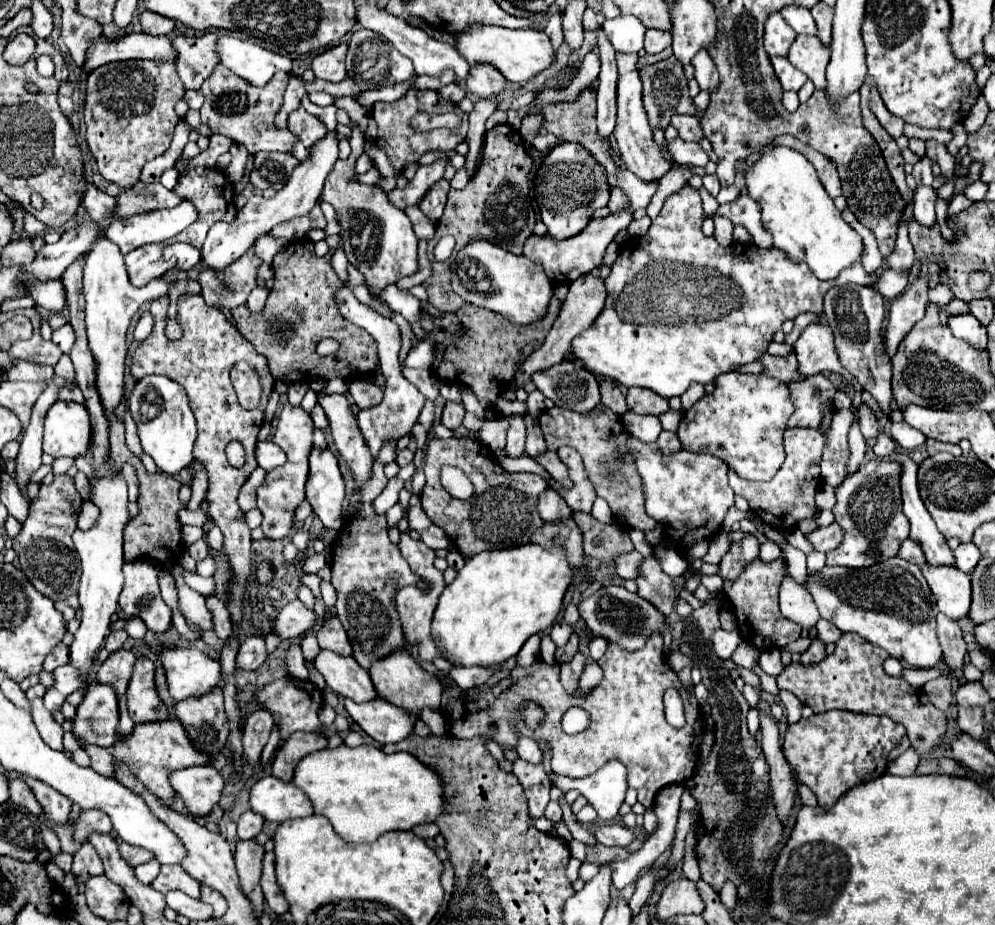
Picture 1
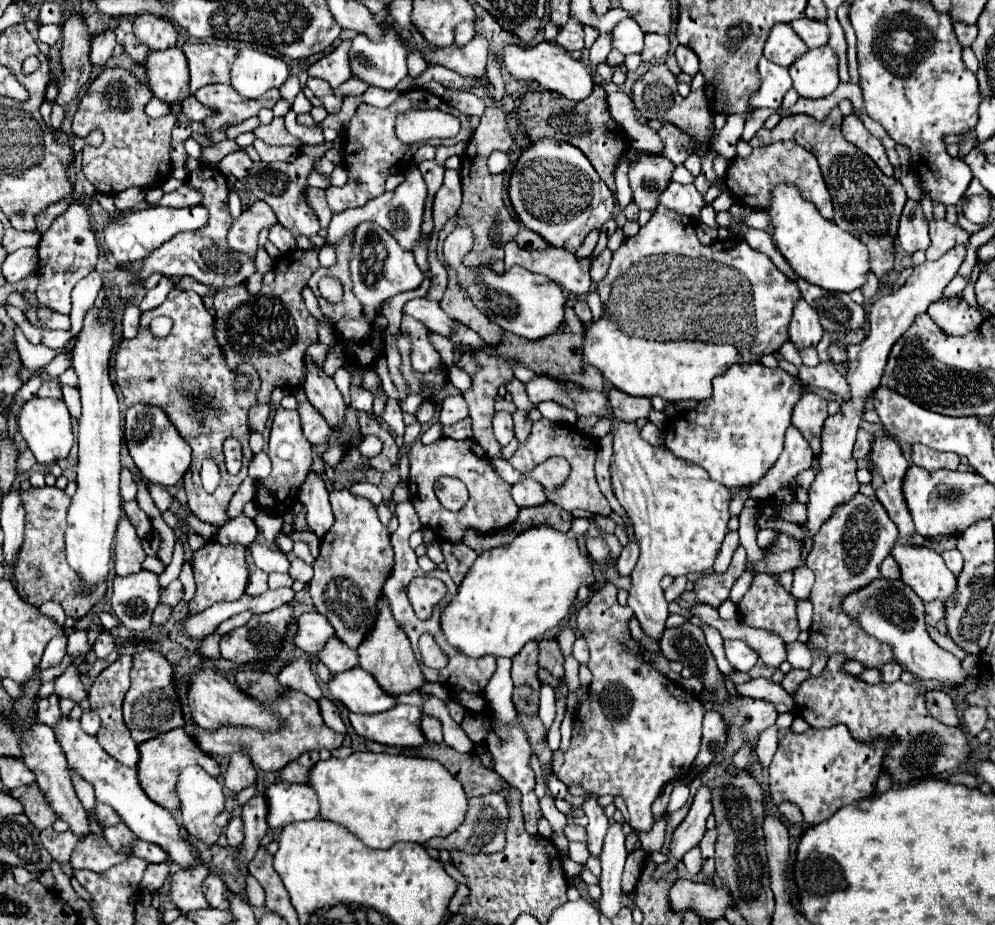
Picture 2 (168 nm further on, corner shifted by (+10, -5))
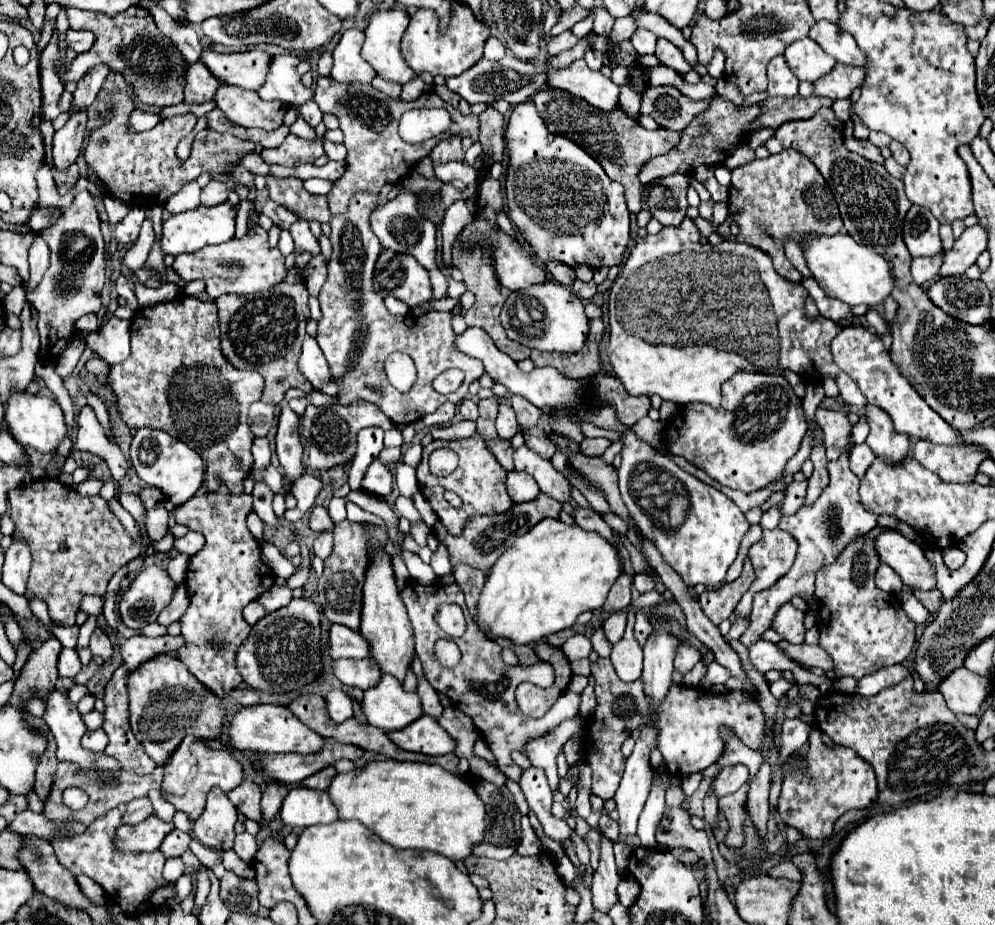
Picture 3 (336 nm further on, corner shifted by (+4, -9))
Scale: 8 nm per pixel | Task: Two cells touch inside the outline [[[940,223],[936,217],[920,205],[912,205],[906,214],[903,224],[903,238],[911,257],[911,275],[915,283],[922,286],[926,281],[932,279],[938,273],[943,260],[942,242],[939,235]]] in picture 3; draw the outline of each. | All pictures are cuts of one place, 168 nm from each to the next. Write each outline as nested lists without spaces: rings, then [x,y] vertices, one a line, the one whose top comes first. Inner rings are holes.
[[[912,205],[903,224],[903,238],[913,258],[933,258],[943,253],[939,235],[940,223],[920,205]]]
[[[943,253],[933,258],[913,258],[911,261],[911,275],[915,283],[922,286],[938,273],[943,260]]]

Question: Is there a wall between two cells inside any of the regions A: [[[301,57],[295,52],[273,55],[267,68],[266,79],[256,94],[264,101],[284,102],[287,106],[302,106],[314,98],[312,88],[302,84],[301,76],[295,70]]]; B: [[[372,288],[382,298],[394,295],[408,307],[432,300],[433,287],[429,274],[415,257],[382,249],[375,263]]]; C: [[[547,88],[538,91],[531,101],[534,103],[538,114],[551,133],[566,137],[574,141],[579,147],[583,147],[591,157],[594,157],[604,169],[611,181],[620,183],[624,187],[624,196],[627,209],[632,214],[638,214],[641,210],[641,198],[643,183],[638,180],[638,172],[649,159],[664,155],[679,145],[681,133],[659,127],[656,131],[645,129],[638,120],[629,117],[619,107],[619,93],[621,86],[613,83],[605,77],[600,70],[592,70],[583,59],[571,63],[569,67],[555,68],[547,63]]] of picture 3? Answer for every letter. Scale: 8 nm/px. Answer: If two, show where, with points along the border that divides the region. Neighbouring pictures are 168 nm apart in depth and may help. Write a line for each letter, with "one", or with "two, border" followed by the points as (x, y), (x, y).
A: one
B: one
C: two, border (548, 87), (564, 90), (607, 112), (618, 106)

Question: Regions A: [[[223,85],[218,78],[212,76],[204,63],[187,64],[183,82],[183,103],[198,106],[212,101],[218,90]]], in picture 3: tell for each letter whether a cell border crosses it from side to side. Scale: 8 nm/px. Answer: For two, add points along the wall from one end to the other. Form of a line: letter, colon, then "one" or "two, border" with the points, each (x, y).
A: one

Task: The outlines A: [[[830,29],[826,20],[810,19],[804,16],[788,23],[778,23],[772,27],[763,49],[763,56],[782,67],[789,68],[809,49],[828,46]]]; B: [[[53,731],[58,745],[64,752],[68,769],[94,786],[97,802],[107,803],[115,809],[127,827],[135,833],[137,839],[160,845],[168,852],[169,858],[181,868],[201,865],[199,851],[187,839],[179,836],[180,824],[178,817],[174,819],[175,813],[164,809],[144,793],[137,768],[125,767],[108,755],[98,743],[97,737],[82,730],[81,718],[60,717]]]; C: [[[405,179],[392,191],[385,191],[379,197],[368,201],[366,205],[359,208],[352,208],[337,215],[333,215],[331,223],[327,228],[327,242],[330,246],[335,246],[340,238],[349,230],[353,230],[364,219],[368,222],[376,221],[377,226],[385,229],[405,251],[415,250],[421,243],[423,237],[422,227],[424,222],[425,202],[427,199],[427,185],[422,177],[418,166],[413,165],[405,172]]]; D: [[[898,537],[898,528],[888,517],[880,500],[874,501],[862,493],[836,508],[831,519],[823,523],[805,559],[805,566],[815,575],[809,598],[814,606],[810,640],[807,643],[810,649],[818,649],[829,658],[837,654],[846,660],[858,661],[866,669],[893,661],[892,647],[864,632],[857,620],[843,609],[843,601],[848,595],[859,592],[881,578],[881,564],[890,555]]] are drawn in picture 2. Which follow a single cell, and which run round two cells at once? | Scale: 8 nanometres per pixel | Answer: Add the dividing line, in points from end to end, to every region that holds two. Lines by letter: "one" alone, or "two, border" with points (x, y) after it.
A: two, border (789, 24), (792, 30), (809, 48)
B: one
C: one
D: one

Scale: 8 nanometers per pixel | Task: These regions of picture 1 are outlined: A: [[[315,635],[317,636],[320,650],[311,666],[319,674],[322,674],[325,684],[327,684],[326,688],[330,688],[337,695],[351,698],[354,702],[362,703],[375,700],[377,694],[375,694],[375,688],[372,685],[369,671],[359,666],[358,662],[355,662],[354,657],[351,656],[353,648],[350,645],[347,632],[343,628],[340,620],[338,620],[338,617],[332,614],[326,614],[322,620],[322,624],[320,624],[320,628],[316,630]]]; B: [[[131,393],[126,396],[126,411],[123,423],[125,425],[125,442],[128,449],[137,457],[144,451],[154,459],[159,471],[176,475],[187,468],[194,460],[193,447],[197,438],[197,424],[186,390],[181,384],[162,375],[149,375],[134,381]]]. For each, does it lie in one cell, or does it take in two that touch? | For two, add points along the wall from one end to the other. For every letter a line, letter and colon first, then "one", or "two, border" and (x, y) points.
A: two, border (320, 649), (327, 648), (342, 655), (350, 655)
B: two, border (126, 407), (136, 426), (136, 433), (143, 450)

